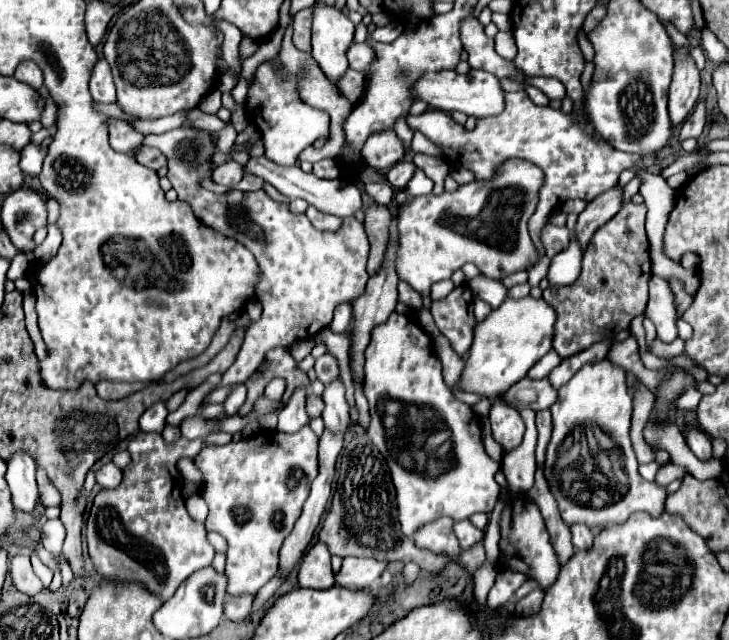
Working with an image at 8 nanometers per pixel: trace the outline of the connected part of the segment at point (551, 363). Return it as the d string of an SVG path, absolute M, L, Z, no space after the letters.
M551 350L551 352L547 352L531 370L529 370L529 378L533 378L533 380L541 380L541 378L547 378L549 376L549 372L555 368L555 366L559 366L559 362L561 362L563 358L559 356L559 354L555 354L555 350Z

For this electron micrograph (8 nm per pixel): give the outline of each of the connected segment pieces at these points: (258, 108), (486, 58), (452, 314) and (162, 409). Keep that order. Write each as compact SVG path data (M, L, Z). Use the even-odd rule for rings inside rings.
M267 60L257 66L255 76L249 84L245 112L265 142L265 156L279 166L293 166L301 150L311 146L317 138L329 136L329 114L303 102L299 96L297 76L289 74L283 64L277 72L277 64L279 60Z
M467 18L461 22L461 42L469 54L471 68L487 70L497 78L515 80L517 72L511 60L501 58L493 48L493 38L487 38L483 26L475 18Z
M457 286L445 300L433 302L431 314L435 318L437 328L449 338L451 348L465 356L473 342L473 294L469 286Z
M155 402L139 418L139 429L143 432L161 433L165 426L165 416L169 414L165 402Z

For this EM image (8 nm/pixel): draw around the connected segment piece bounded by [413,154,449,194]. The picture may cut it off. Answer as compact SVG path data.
M415 154L413 156L413 162L415 162L417 168L421 168L435 182L433 194L441 194L443 192L443 180L445 180L445 176L449 172L447 162L437 160L437 158L431 158L431 156L425 156L425 154Z

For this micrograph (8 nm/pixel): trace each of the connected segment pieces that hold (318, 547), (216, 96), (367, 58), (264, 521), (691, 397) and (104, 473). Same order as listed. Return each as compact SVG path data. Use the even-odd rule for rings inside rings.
M323 542L311 546L299 566L299 586L325 590L335 584L333 570L331 570L331 554Z
M215 88L215 90L211 90L201 102L199 102L199 106L197 106L201 112L205 112L205 114L215 114L219 108L221 108L221 92Z
M353 42L351 50L347 52L347 58L349 58L349 66L351 68L355 68L359 72L367 72L367 66L373 62L375 52L371 50L371 46L367 42L363 42L363 44Z
M307 424L295 434L283 434L277 430L261 432L261 434L253 434L247 440L229 442L225 446L205 446L197 454L195 464L203 472L205 478L203 498L209 506L209 516L205 520L205 526L209 532L219 532L229 542L227 568L225 568L229 594L255 596L259 588L265 586L277 574L281 544L293 530L293 524L297 522L303 510L303 502L307 500L311 482L317 476L317 444L319 438Z
M689 388L689 390L683 394L683 398L679 398L679 402L677 402L677 412L693 412L693 410L697 408L701 396L703 396L703 394L701 394L699 390Z
M113 462L97 468L97 482L103 488L117 488L121 484L121 480L123 480L123 472Z

